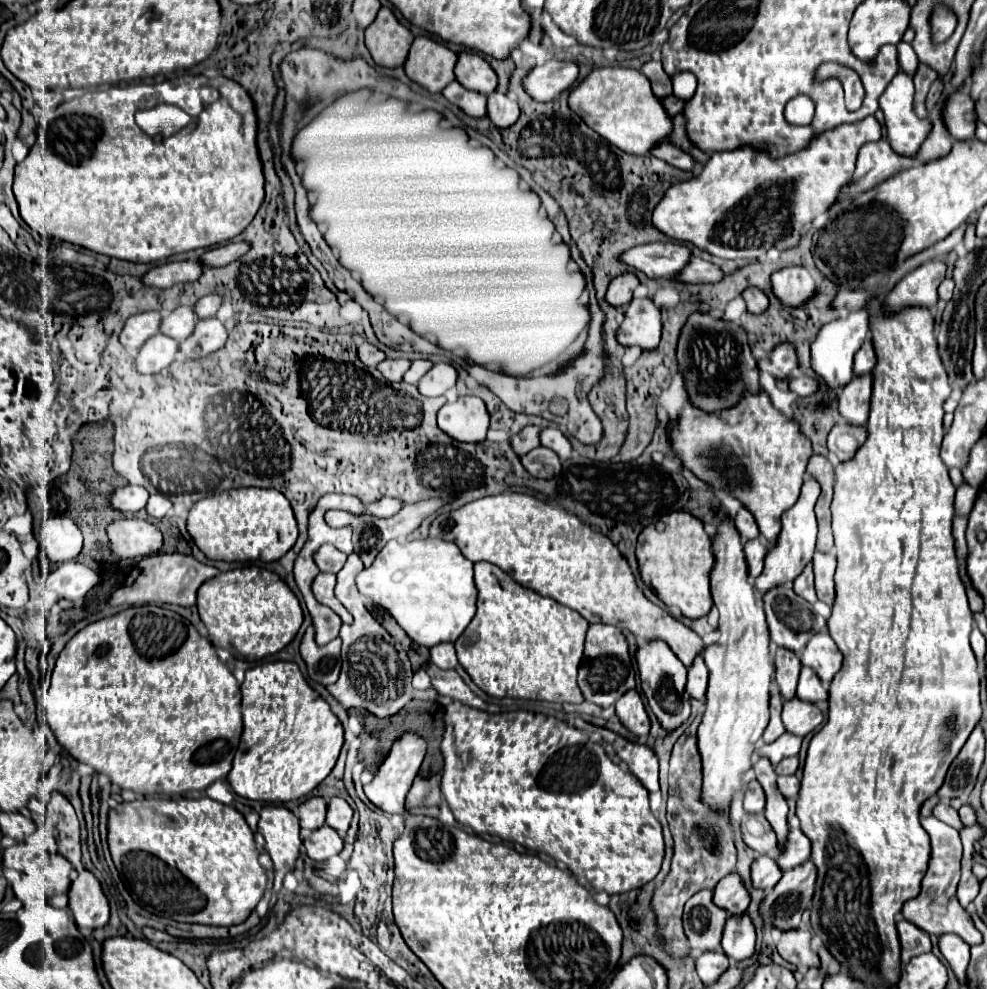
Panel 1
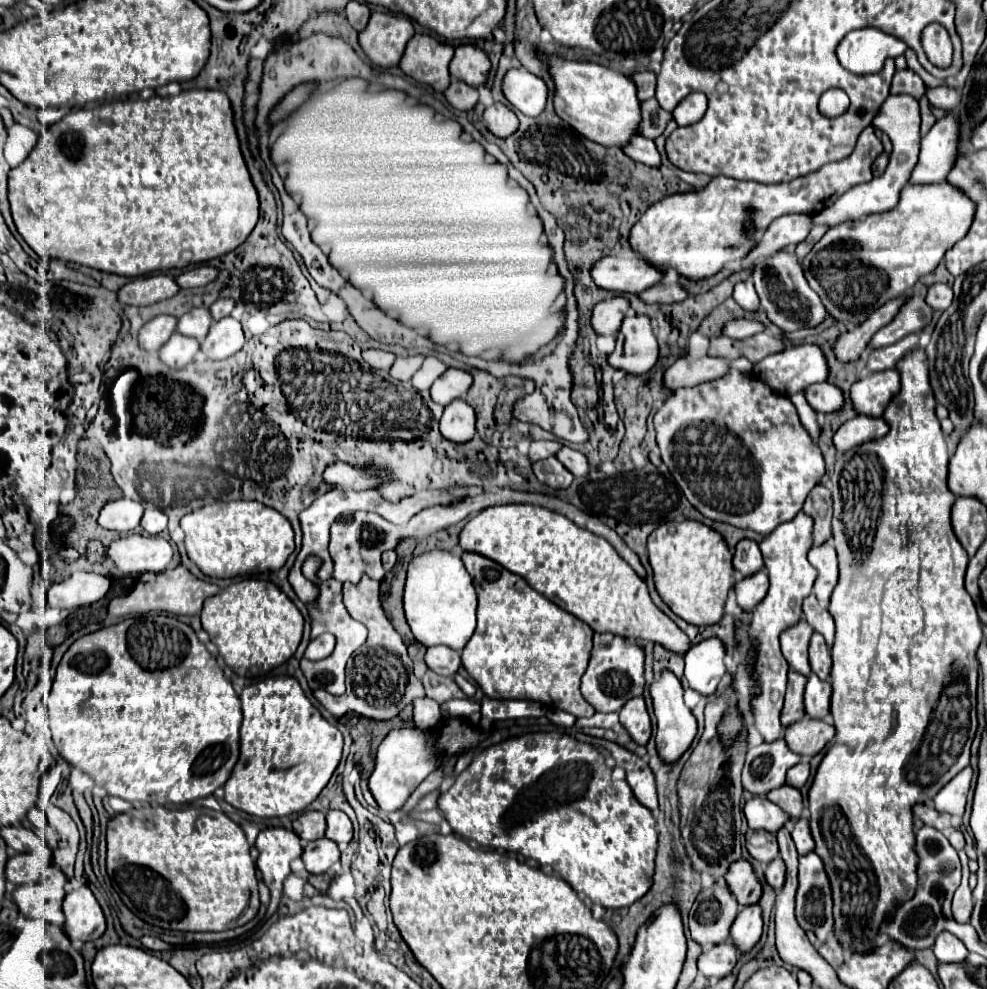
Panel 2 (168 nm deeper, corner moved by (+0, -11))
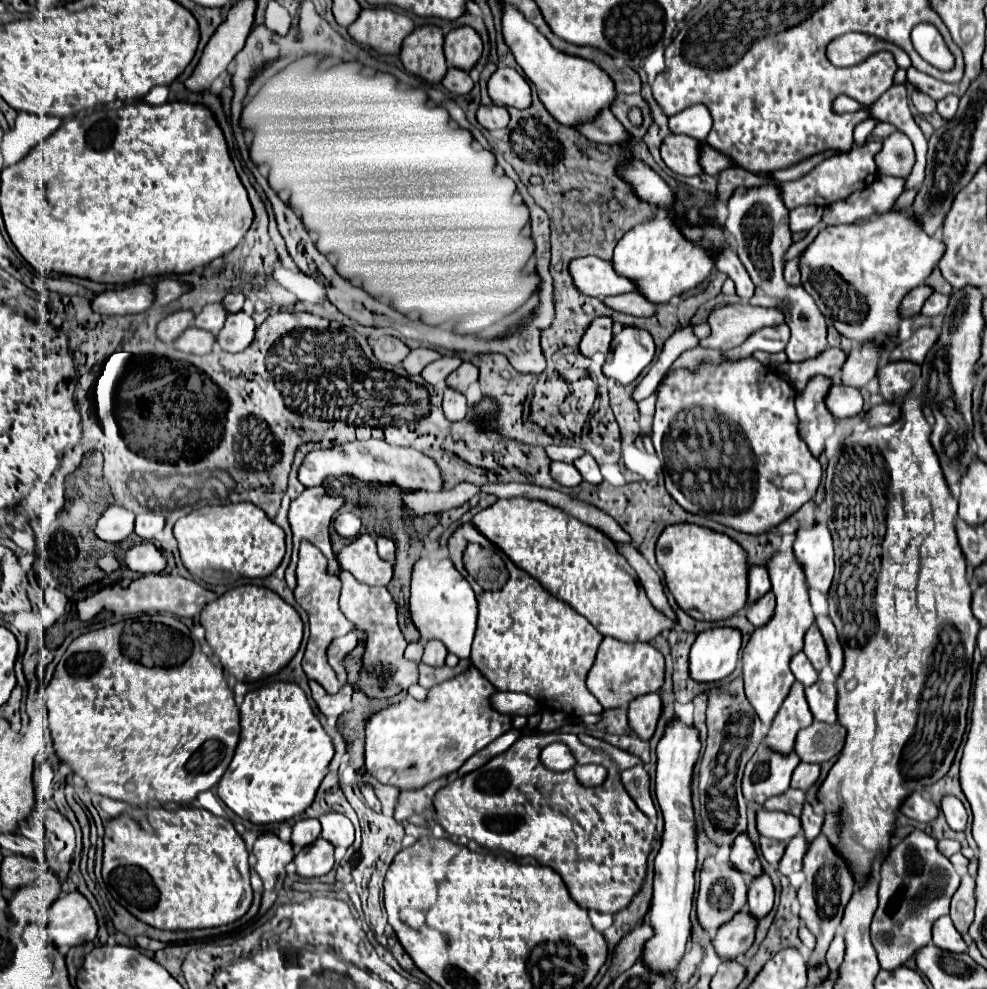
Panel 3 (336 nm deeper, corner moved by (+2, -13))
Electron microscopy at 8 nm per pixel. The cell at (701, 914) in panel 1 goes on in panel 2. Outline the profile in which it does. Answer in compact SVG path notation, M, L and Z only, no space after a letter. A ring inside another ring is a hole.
M712 882L702 888L690 910L690 934L702 946L714 946L730 938L730 926L740 906L728 884Z

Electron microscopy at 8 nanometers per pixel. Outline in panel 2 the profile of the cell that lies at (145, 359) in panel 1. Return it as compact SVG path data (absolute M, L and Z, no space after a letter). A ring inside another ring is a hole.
M174 332L172 338L160 348L160 358L170 368L182 368L194 360L200 350L200 342L196 338Z

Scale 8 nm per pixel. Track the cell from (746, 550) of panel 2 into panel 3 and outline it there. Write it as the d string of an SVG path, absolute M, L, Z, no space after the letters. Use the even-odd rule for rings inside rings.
M750 566L748 572L748 600L758 600L762 594L766 594L770 590L770 580L768 580L768 572L764 566Z

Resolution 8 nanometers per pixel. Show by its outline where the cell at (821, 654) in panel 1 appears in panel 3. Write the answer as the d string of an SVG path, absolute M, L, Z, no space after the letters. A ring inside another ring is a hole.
M812 624L804 636L804 654L808 656L808 660L812 662L816 672L820 672L828 664L828 652L826 652L822 634L818 632L816 624Z

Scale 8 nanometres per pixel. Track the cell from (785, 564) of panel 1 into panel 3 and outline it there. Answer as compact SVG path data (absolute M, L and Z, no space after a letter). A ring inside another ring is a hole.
M792 550L774 552L772 558L766 562L766 570L770 574L772 592L776 596L776 608L774 608L772 618L764 626L758 626L752 632L748 644L742 652L742 662L744 662L746 698L752 704L752 708L756 710L762 724L770 726L778 708L782 706L784 698L788 696L790 686L796 680L788 668L788 662L796 652L802 650L804 634L814 624L814 612L812 612L812 606L808 600L804 568L798 564Z

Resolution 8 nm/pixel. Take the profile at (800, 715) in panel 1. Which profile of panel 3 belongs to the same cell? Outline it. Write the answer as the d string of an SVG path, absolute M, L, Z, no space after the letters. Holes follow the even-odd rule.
M814 722L810 724L810 728L802 728L802 732L798 732L794 752L802 762L820 764L830 760L832 756L838 756L844 746L844 738L846 730L840 724Z

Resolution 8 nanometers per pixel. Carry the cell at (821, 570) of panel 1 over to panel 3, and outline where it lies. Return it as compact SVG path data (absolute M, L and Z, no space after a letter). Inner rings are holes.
M818 522L810 530L798 530L794 540L794 554L798 562L804 564L808 588L826 594L834 576L832 536L826 524Z

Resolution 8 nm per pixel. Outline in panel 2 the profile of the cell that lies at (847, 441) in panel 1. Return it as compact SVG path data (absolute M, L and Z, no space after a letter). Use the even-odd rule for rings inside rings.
M858 414L856 418L844 422L838 428L838 432L834 434L834 444L838 452L844 452L844 450L858 446L860 442L882 438L886 432L888 432L888 424L884 422L884 418L872 418L866 414Z

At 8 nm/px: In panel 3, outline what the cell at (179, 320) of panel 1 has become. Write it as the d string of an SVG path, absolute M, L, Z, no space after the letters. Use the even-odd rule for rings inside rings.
M208 304L194 316L194 326L216 334L222 328L224 318L226 318L226 310L222 308L222 304Z

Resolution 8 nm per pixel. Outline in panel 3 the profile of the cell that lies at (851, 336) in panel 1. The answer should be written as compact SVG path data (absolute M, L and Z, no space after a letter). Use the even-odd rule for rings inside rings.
M918 286L914 288L914 292L908 292L906 294L906 300L902 300L902 318L912 318L920 312L924 300L932 294L932 288L930 286Z

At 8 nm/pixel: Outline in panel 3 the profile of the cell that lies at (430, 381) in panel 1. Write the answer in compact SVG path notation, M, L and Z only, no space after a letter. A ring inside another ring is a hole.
M464 362L446 378L446 386L464 394L468 390L468 386L476 380L478 380L478 368L470 362Z

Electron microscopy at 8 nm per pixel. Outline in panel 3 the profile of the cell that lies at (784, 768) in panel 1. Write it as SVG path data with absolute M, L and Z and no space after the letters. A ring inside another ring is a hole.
M800 762L798 768L794 770L792 776L792 788L800 788L800 790L808 790L820 776L820 764L804 764Z

